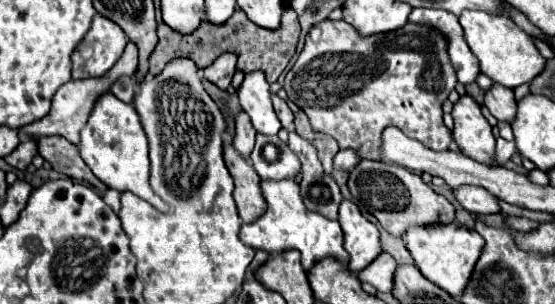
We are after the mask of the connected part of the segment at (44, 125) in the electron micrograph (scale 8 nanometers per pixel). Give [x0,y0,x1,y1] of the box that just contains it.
[20,42,136,146]

